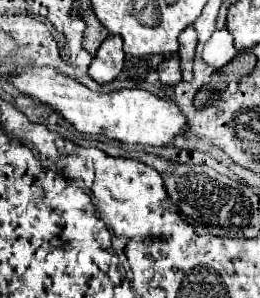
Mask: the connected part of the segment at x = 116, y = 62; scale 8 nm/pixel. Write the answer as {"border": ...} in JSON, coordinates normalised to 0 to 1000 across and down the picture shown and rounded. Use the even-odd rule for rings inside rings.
{"border":[[[415,121],[377,174],[362,181],[362,201],[346,215],[346,255],[377,282],[415,282],[431,275],[477,225],[473,134],[454,121]]]}

